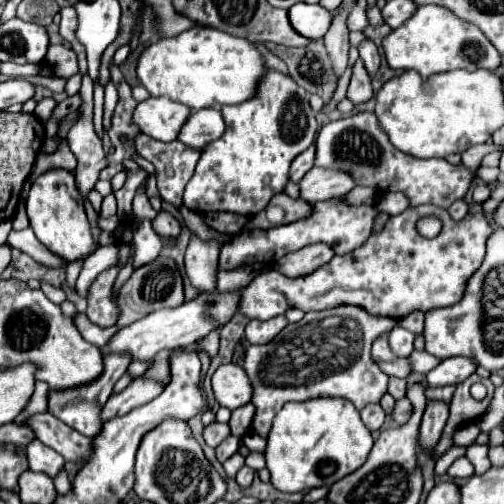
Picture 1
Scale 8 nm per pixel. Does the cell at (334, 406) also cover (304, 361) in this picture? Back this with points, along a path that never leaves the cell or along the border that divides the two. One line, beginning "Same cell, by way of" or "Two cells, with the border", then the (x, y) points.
Two cells, with the border (275, 416), (289, 402), (302, 402), (308, 401), (308, 399), (328, 397), (343, 397), (345, 400), (350, 400), (354, 407), (361, 412)

